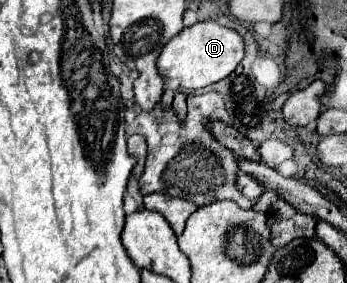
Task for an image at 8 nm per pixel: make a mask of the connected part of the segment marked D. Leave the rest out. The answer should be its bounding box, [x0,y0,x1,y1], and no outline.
[157,21,243,91]

